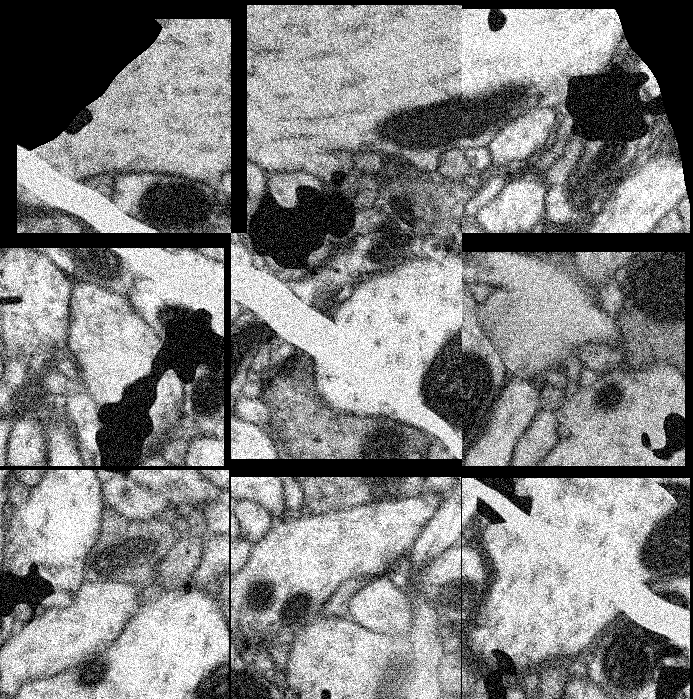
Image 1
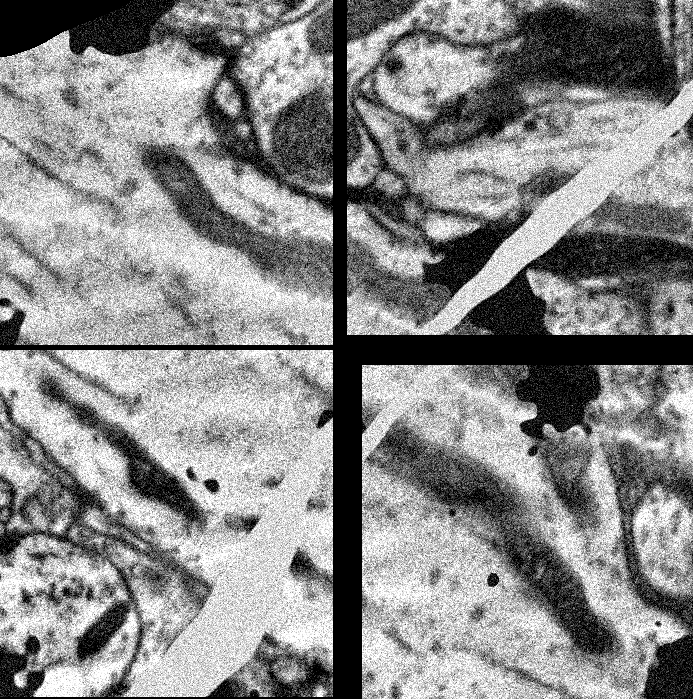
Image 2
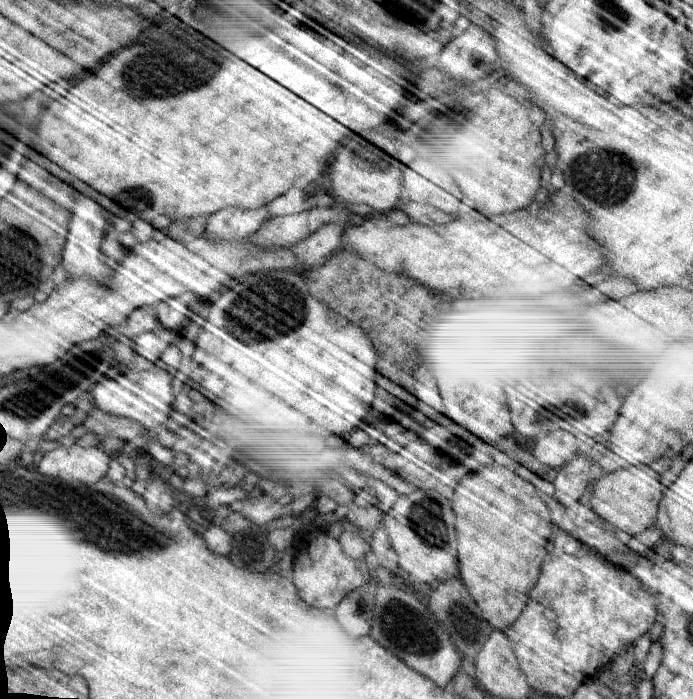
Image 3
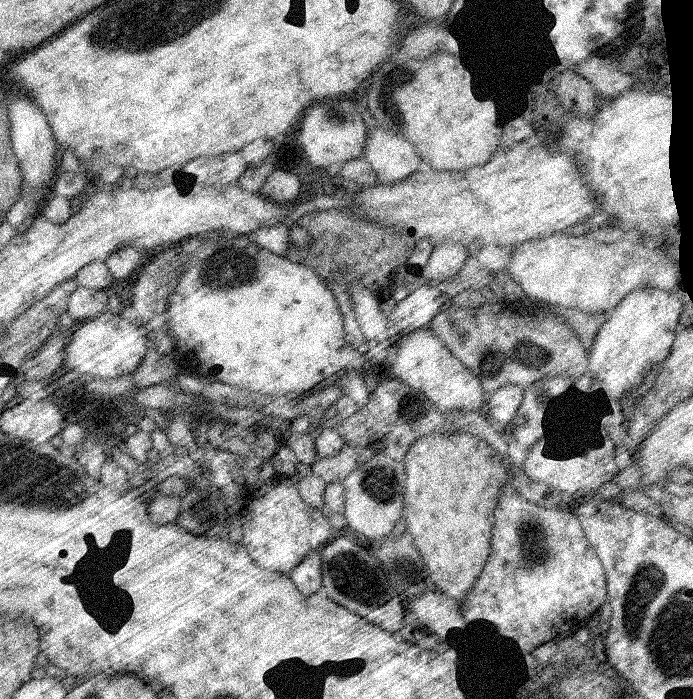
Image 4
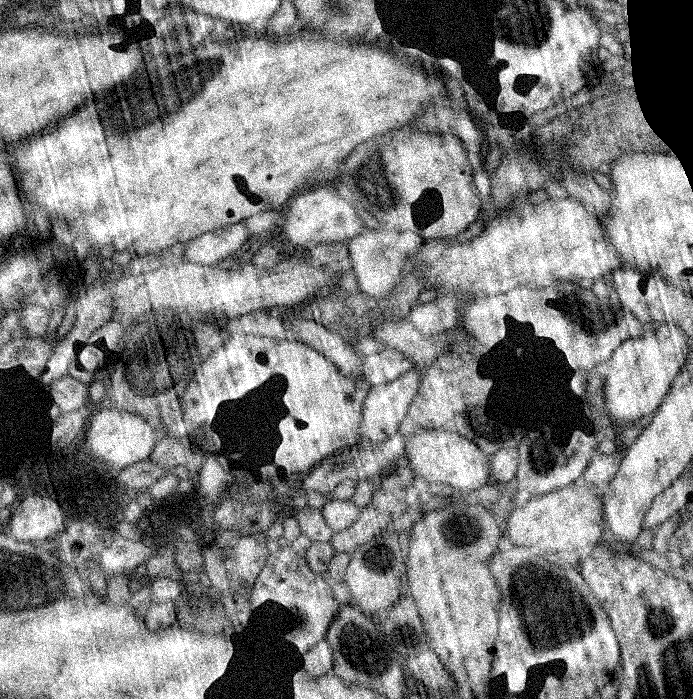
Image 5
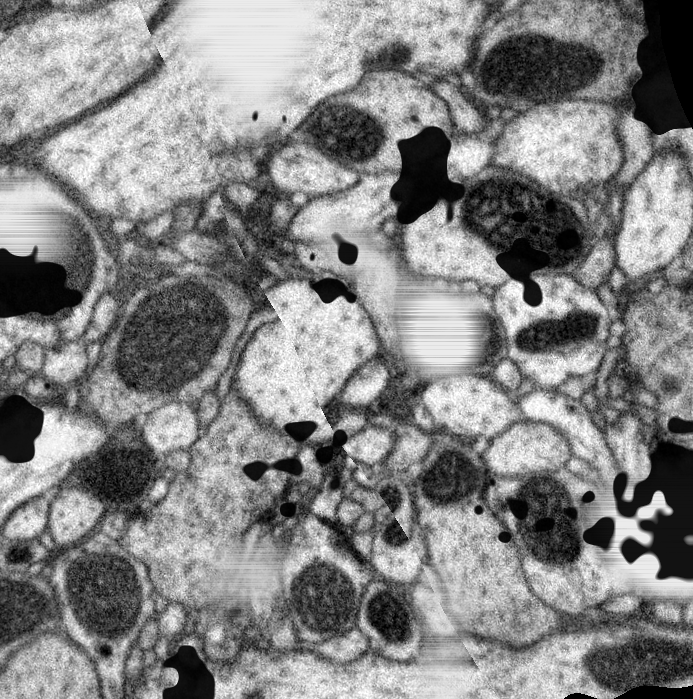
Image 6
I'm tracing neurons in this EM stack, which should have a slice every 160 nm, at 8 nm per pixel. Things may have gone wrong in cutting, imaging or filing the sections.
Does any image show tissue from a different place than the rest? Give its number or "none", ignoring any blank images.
2

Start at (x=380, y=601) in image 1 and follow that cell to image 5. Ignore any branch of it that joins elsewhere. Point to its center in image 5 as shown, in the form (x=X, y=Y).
(x=373, y=256)

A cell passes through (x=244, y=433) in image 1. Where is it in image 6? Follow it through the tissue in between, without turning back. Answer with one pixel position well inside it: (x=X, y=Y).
(x=463, y=404)

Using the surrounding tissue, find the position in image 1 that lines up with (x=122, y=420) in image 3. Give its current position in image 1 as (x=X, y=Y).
(x=505, y=202)

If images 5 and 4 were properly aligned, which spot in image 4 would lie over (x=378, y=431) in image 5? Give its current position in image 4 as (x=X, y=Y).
(x=381, y=359)

